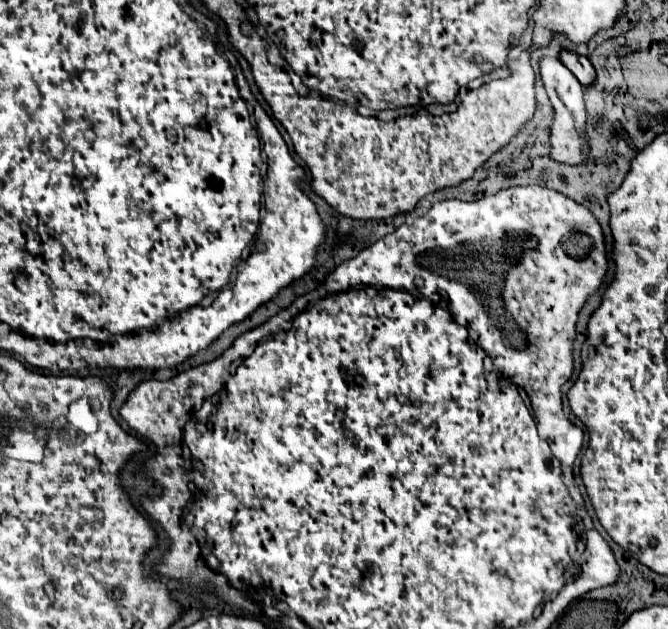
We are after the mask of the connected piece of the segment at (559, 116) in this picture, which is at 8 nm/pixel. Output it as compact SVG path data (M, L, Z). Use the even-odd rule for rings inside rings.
M544 57L540 61L540 75L542 75L542 81L544 81L546 93L552 101L552 107L554 107L554 123L550 127L550 159L554 159L558 163L564 163L564 165L580 165L588 157L588 137L584 137L584 133L586 133L586 107L584 107L584 99L582 99L584 87L570 73L570 69L566 69L558 59L552 59L552 57Z

